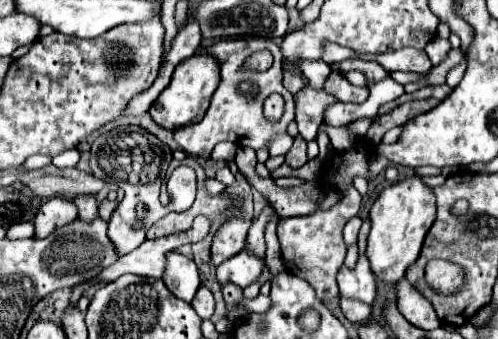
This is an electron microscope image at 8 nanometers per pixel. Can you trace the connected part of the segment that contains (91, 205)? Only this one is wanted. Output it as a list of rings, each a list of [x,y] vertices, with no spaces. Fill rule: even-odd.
[[[75,196],[75,198],[83,198],[83,206],[79,206],[79,218],[89,222],[97,216],[97,202],[95,196]]]

